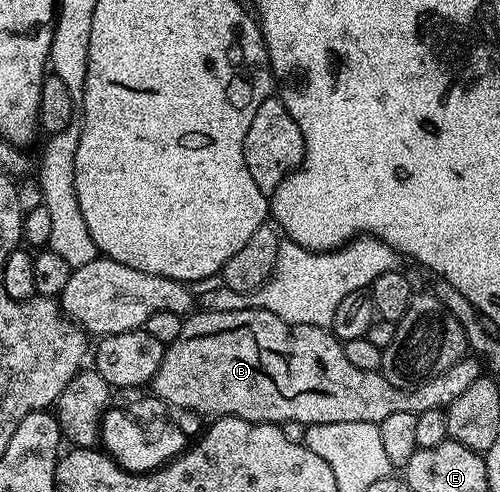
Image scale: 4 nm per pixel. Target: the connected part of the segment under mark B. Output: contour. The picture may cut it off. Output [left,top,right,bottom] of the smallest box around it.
[150,308,482,426]

